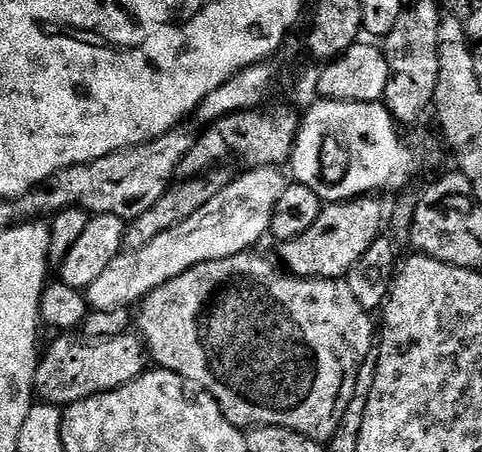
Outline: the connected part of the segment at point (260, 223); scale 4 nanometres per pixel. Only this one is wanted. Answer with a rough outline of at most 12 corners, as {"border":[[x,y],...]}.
{"border":[[236,175],[193,218],[124,251],[85,289],[97,312],[138,305],[201,262],[254,249],[285,179]]}

